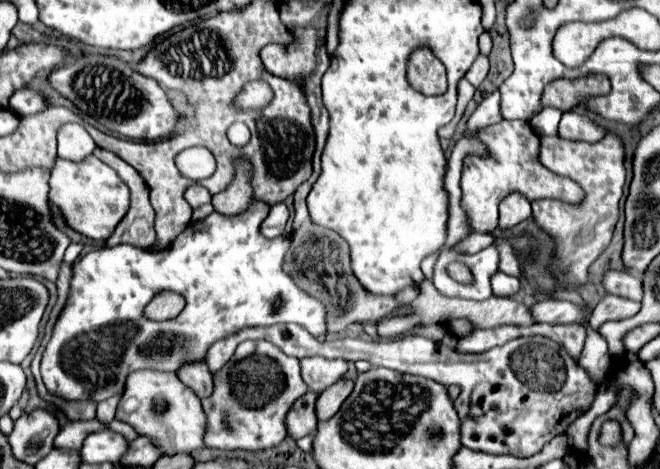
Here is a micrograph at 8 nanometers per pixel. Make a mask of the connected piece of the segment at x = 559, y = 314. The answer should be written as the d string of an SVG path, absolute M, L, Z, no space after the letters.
M545 300L537 302L535 306L529 308L531 316L535 316L537 322L547 322L547 324L563 324L563 322L579 322L591 314L591 308L581 310L579 306L571 302L557 302L557 300Z

